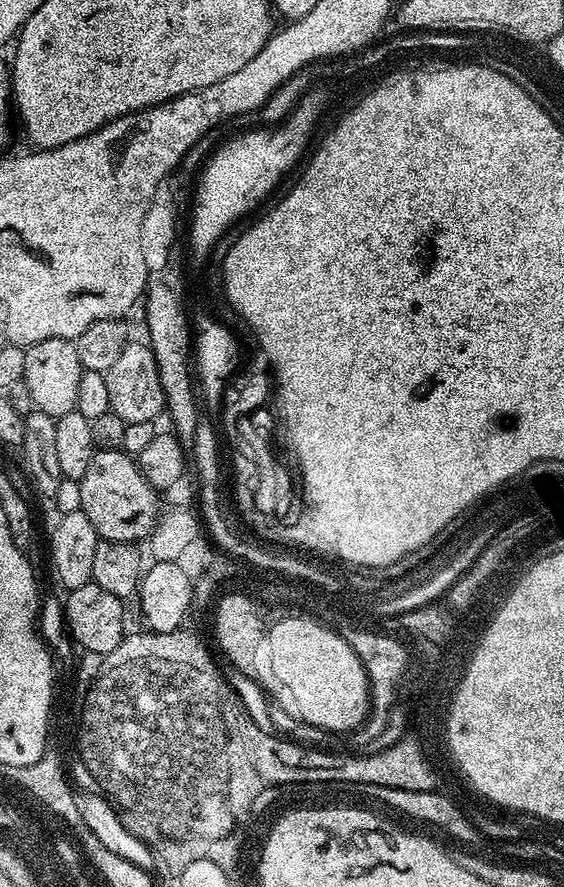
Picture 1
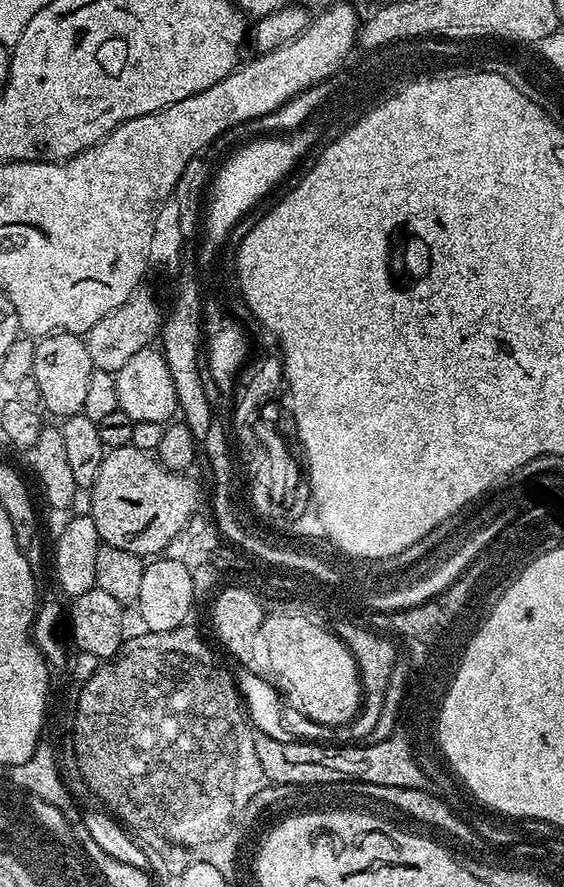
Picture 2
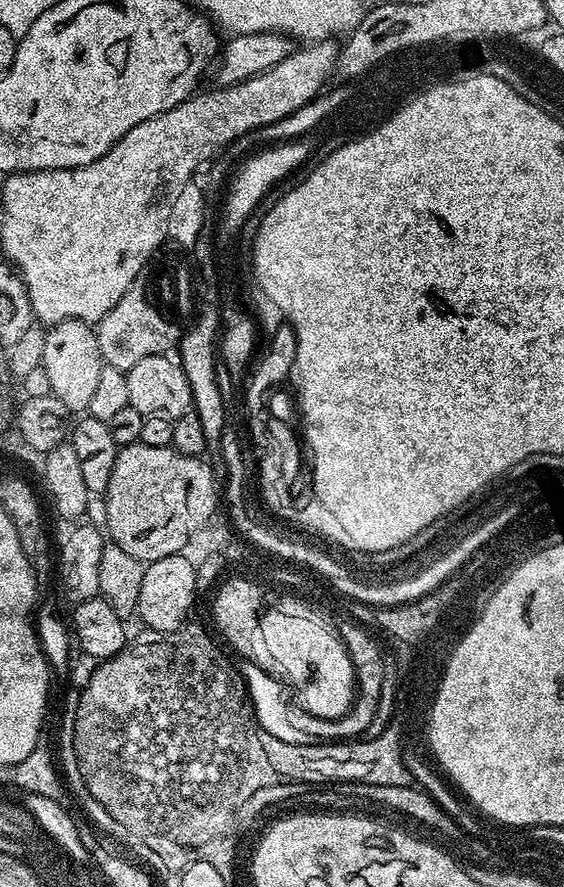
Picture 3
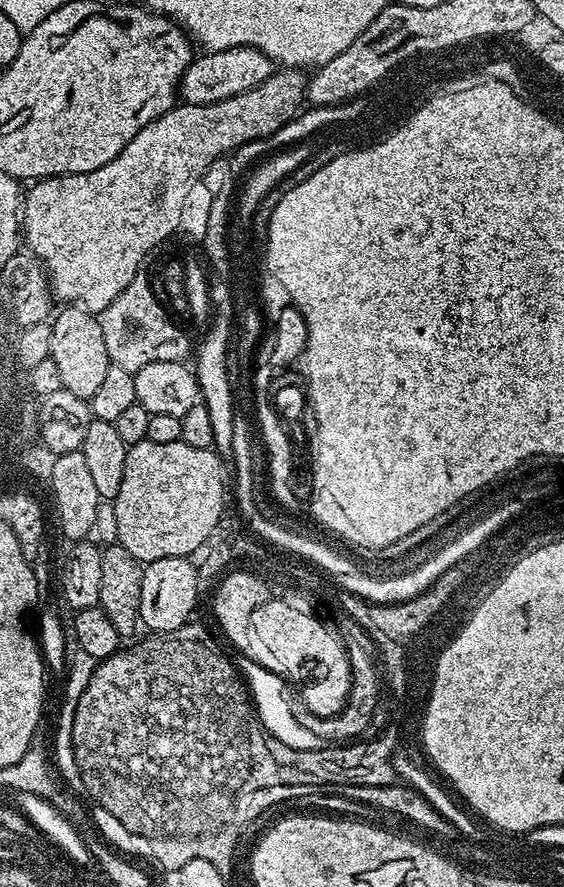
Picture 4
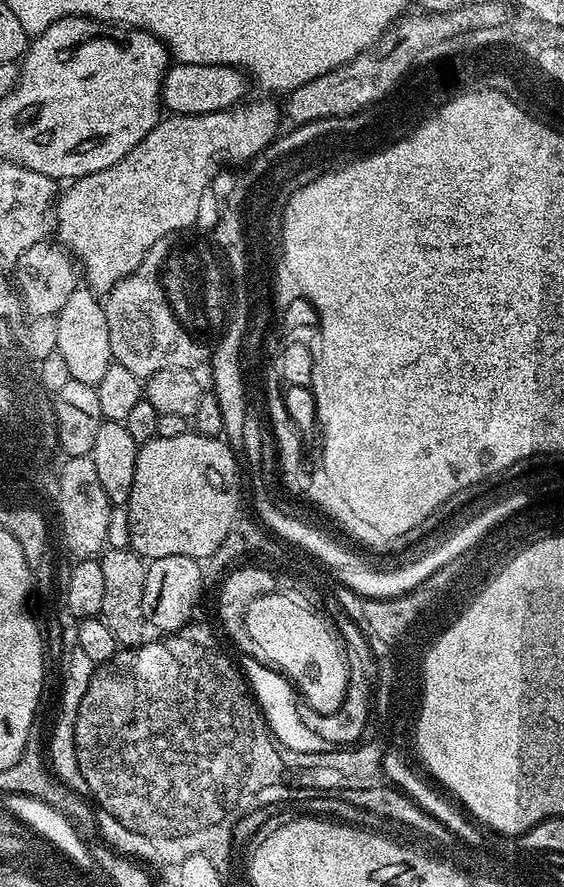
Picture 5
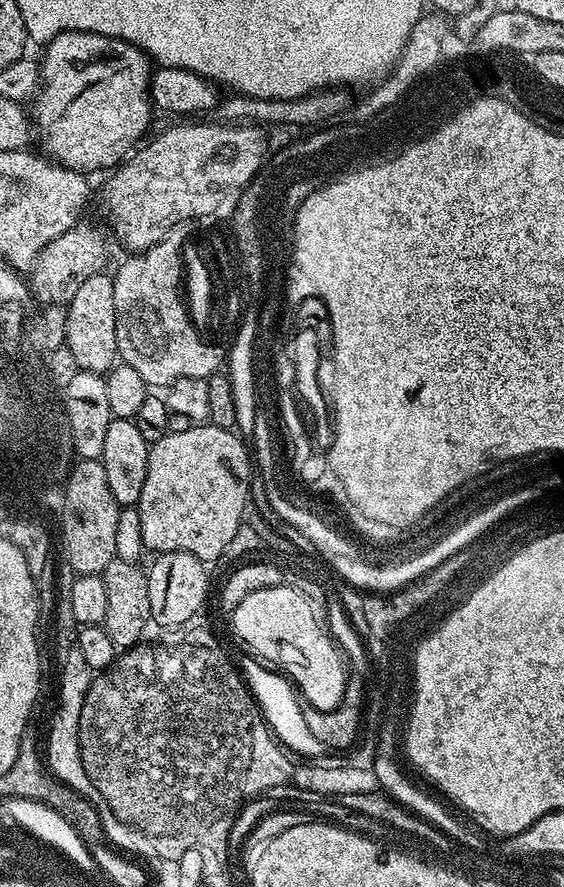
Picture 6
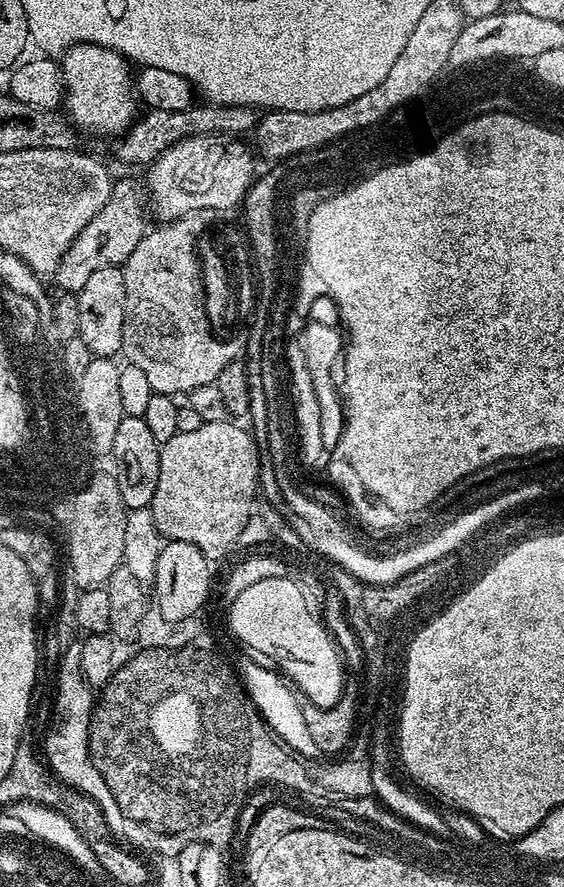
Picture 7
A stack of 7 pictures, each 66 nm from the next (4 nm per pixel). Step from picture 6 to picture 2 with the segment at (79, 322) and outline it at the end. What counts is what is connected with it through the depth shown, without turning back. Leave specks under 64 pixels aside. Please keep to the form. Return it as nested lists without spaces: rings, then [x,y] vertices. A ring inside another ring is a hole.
[[[51,332],[50,335],[41,336],[36,340],[31,376],[34,382],[38,382],[40,398],[52,416],[54,414],[57,418],[63,418],[83,413],[92,370],[90,352],[86,350],[83,339],[77,333]]]

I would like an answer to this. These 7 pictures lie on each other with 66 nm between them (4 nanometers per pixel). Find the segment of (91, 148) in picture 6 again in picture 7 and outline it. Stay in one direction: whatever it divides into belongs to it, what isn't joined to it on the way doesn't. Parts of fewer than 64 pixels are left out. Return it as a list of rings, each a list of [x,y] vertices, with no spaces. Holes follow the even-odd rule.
[[[75,44],[64,53],[59,65],[64,82],[62,108],[64,112],[68,111],[67,119],[81,133],[119,138],[131,128],[138,116],[138,101],[134,95],[134,72],[129,61],[114,50],[97,44]]]

